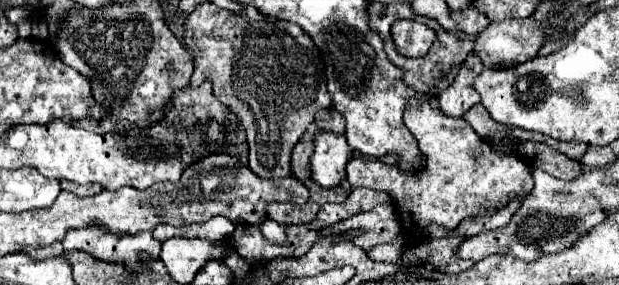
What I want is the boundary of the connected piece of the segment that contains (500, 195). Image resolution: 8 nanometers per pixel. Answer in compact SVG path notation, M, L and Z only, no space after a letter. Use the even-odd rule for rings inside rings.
M418 94L406 104L404 124L420 144L428 148L422 152L424 166L416 172L404 172L398 166L382 164L376 158L362 160L352 158L346 166L350 186L368 186L372 190L390 192L394 206L402 212L404 232L394 244L384 244L368 250L368 256L376 262L394 262L406 250L406 240L426 238L424 226L436 222L448 230L454 230L462 220L482 216L484 210L496 212L504 208L514 196L524 200L534 186L530 168L512 154L498 154L482 140L464 118L452 118L440 112L438 96Z

